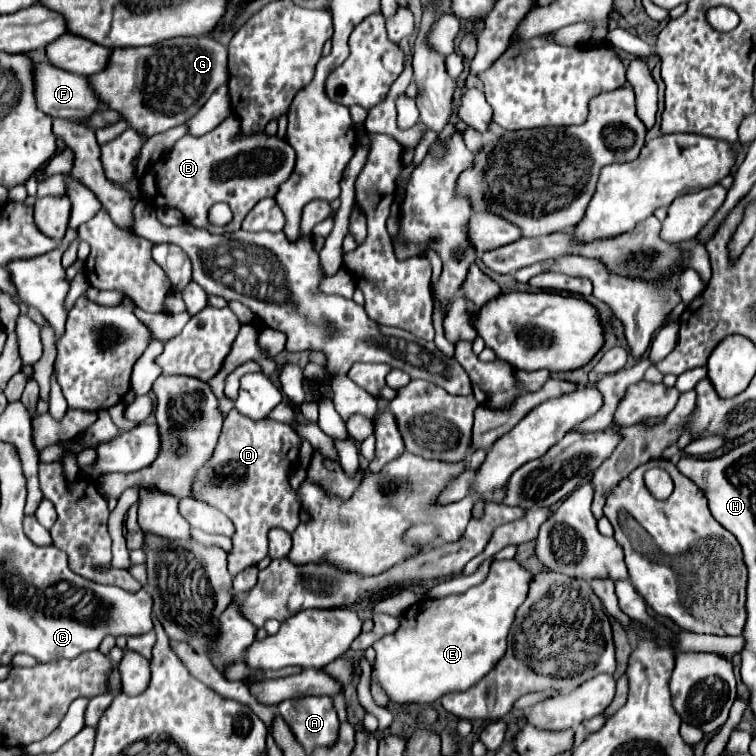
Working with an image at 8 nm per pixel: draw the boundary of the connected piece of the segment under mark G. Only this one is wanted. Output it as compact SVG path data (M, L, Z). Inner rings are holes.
M209 36L173 38L173 40L163 40L151 46L139 46L139 48L113 48L105 70L97 72L97 76L87 76L89 86L93 88L93 92L97 92L97 98L103 104L107 104L107 108L127 118L131 128L139 132L145 140L173 126L185 124L189 118L193 118L201 110L201 106L207 102L207 98L221 84L227 82L227 78L229 78L227 48Z

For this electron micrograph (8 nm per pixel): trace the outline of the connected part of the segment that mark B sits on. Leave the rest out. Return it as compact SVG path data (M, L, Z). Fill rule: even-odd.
M229 114L217 128L213 128L211 132L207 132L203 136L187 134L181 140L177 140L173 144L173 148L169 150L169 154L163 156L161 160L153 162L149 166L149 170L141 176L141 192L143 192L143 200L147 204L151 204L155 208L161 208L161 206L177 208L183 212L185 220L189 224L193 224L195 228L205 228L213 234L225 234L225 232L239 230L243 218L249 214L249 210L259 200L267 198L267 196L275 196L277 188L291 176L293 168L295 168L295 152L287 140L269 136L265 132L255 132L253 136L245 136L241 132L241 122L237 120L237 116ZM217 202L227 202L231 206L233 220L227 226L211 226L211 222L209 222L209 208Z

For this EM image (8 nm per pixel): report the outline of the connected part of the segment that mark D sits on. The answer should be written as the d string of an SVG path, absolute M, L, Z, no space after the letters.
M231 410L225 416L225 424L221 428L217 448L213 450L209 464L205 464L205 468L197 472L197 480L193 480L193 492L197 492L197 496L193 498L213 508L219 508L235 526L235 534L231 536L233 548L227 554L231 576L239 574L241 570L249 566L259 564L267 556L267 532L271 528L283 526L285 530L291 530L291 532L297 528L301 502L297 500L295 490L289 486L289 472L293 472L299 464L299 448L301 448L301 438L287 424L281 424L275 420L259 420L259 422L249 420L235 410Z

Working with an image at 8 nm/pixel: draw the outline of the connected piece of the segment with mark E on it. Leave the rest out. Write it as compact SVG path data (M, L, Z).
M495 560L491 570L479 586L463 594L449 594L443 598L425 598L413 604L399 616L399 628L373 644L375 660L371 666L371 686L379 684L393 704L433 704L449 692L465 692L481 680L505 654L505 640L515 618L515 610L527 598L533 574L517 560Z

